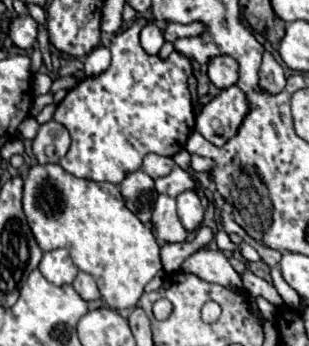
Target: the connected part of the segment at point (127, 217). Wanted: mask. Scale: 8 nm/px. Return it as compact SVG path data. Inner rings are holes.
M36 164L24 179L22 207L40 248L68 248L74 264L94 276L102 300L114 308L134 308L144 286L162 272L160 246L148 226L144 226L124 204L118 186L110 182L90 182L66 172L60 164Z

